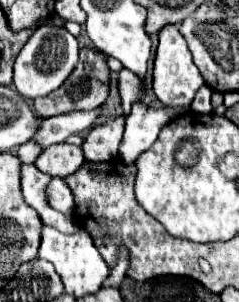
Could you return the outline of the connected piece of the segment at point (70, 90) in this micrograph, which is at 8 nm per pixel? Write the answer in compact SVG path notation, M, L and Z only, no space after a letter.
M81 48L79 64L73 70L73 74L53 94L49 94L47 98L37 98L35 100L35 114L39 118L49 118L49 116L67 114L67 112L73 112L73 110L95 110L105 102L107 94L109 94L107 56L97 52L97 50L91 50L91 48Z

